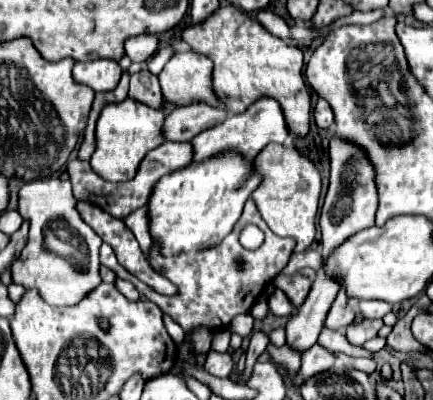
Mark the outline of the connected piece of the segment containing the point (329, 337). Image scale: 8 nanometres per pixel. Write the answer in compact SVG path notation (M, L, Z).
M324 327L319 335L318 343L327 348L329 352L345 352L349 356L372 358L374 353L368 350L363 350L361 346L351 346L345 338L343 333L333 331Z

